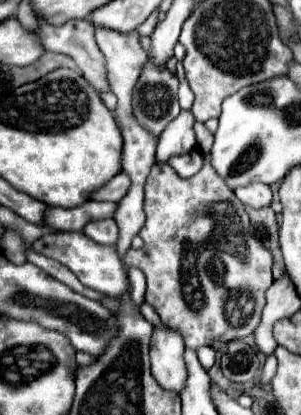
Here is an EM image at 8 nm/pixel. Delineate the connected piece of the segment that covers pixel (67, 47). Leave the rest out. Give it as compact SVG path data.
M70 20L58 28L40 22L40 42L48 52L70 56L98 92L110 92L104 56L94 40L94 28L88 20Z

